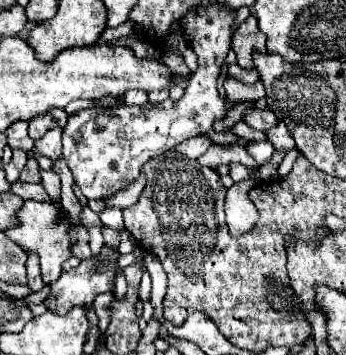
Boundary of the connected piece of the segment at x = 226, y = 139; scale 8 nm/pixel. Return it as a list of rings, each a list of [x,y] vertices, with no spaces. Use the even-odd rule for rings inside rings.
[[[210,130],[206,133],[209,137],[211,137],[214,143],[222,143],[222,144],[232,144],[238,141],[240,138],[231,132],[216,132],[214,130]]]

